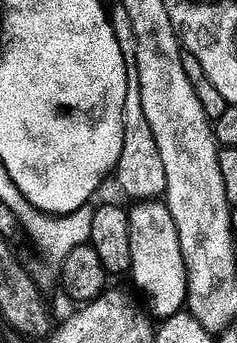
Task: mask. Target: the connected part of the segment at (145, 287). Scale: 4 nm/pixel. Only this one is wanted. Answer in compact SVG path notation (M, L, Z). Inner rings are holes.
M140 202L131 209L130 250L130 279L148 295L148 304L152 307L151 315L156 318L177 316L188 303L188 271L182 258L178 230L174 226L174 218L167 203Z

